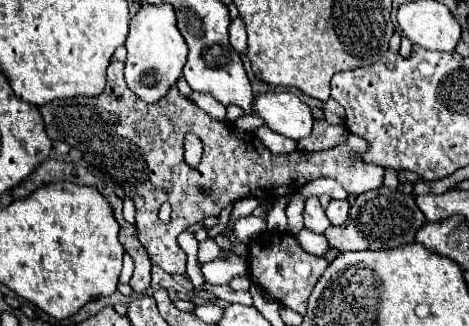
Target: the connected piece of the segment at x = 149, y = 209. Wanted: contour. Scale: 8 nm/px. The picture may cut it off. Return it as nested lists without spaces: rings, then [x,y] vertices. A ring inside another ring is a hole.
[[[111,60],[107,68],[107,86],[103,94],[89,98],[89,96],[75,96],[75,98],[65,98],[65,100],[55,100],[51,104],[45,104],[39,108],[47,126],[47,134],[51,140],[63,140],[71,144],[73,148],[79,148],[83,152],[83,158],[99,168],[101,172],[109,172],[109,178],[117,182],[123,192],[133,200],[137,208],[137,234],[141,244],[151,256],[151,262],[159,264],[165,272],[169,274],[185,274],[185,264],[187,264],[187,254],[181,250],[177,244],[177,236],[187,230],[191,224],[201,224],[203,218],[207,216],[219,216],[223,208],[229,204],[253,196],[259,202],[273,202],[277,198],[285,198],[293,192],[297,192],[305,182],[321,178],[321,176],[331,176],[335,178],[349,194],[361,194],[367,190],[375,190],[383,184],[383,174],[385,170],[373,164],[365,164],[361,160],[351,160],[349,150],[357,152],[367,152],[369,142],[357,134],[349,134],[345,142],[329,148],[329,150],[319,150],[319,152],[291,152],[291,154],[271,154],[263,142],[257,140],[249,132],[239,132],[235,126],[229,122],[221,122],[211,118],[207,112],[199,110],[195,102],[189,98],[181,96],[177,86],[173,86],[167,92],[167,98],[161,98],[155,104],[139,102],[135,94],[127,88],[123,80],[123,62]],[[187,132],[195,132],[199,140],[203,142],[203,158],[197,168],[191,168],[183,160],[183,138]],[[169,202],[173,212],[171,212],[171,222],[163,224],[159,220],[159,208]]]

